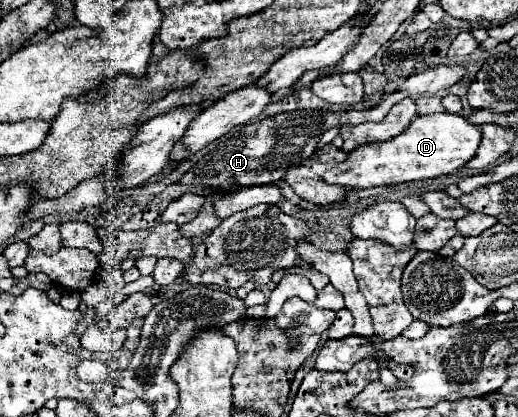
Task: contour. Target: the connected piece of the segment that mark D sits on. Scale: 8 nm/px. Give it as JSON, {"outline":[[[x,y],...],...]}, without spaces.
{"outline":[[[452,113],[424,115],[416,117],[406,131],[402,131],[400,135],[396,135],[386,143],[360,145],[358,149],[348,153],[346,161],[338,163],[332,169],[326,169],[320,177],[326,183],[340,185],[346,189],[370,189],[370,187],[396,185],[404,181],[432,179],[448,175],[458,167],[466,165],[474,157],[480,141],[482,141],[480,129],[460,115]]]}

